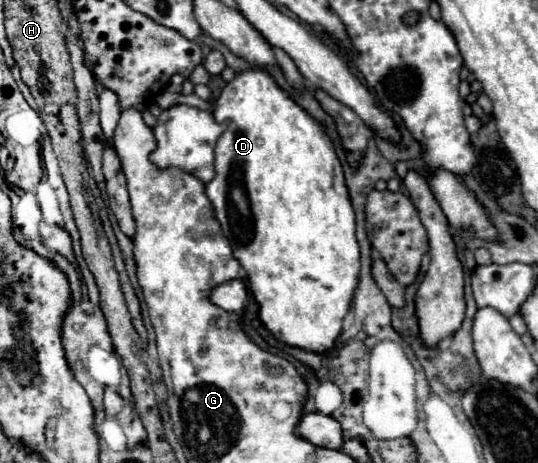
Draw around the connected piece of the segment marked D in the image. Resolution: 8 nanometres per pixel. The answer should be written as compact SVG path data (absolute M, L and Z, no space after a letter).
M249 69L245 73L239 73L231 83L227 83L225 89L221 91L219 99L215 101L213 115L215 115L217 123L227 123L227 127L215 145L215 179L205 185L205 193L207 193L209 201L213 203L215 219L219 221L223 235L231 243L233 257L239 261L241 269L247 275L249 291L259 305L259 321L267 327L267 331L275 339L283 339L291 347L307 349L311 353L325 353L327 349L331 349L331 345L335 345L335 341L343 329L343 319L349 313L355 289L359 285L359 271L361 271L359 245L355 239L355 213L353 213L349 193L345 187L343 169L335 155L331 139L325 135L323 127L315 119L311 119L309 113L305 113L299 105L295 105L293 99L289 97L289 93L281 91L275 85L275 81L269 77L269 73L263 69Z

